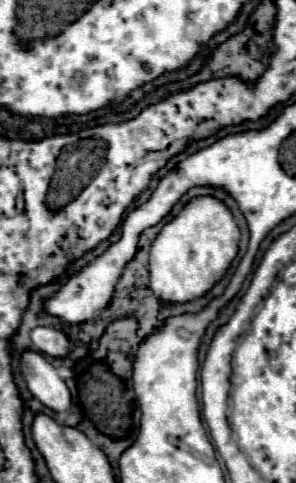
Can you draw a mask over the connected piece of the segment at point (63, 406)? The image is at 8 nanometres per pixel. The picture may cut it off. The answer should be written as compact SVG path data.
M25 353L21 357L21 373L29 391L51 411L67 413L71 409L71 393L57 369L41 353Z

